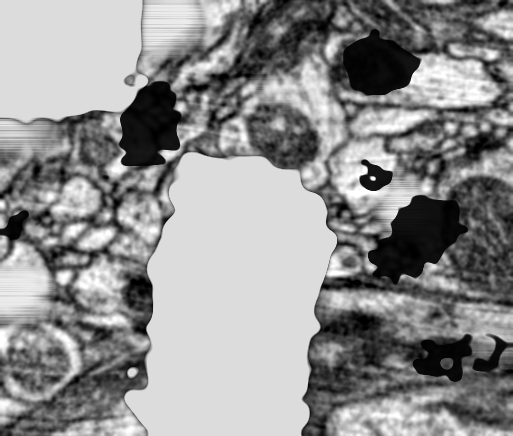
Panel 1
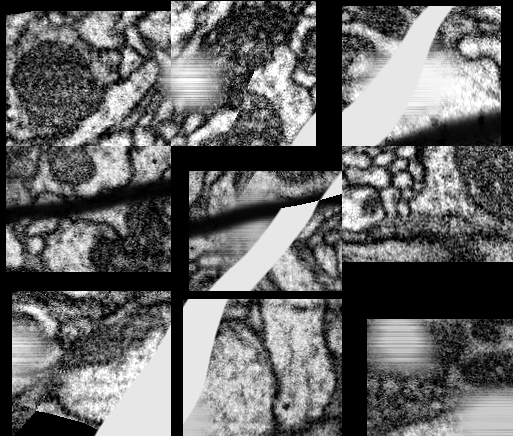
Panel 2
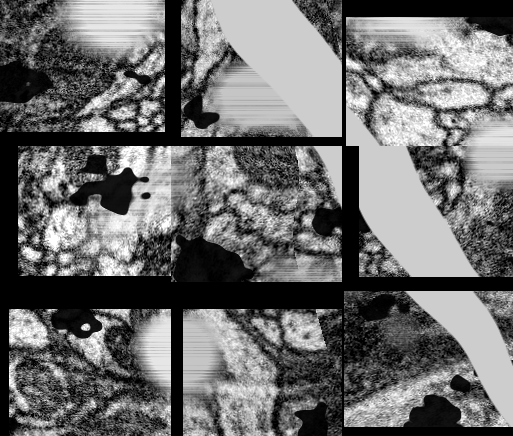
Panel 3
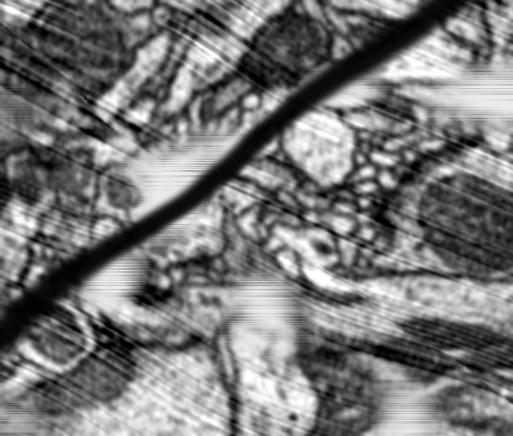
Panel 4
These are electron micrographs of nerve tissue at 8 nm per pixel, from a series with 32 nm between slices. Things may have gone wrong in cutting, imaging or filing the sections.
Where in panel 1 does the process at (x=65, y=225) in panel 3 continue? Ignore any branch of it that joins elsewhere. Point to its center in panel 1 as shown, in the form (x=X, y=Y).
(x=80, y=199)

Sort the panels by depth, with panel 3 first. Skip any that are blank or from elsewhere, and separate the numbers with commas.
3, 2, 1, 4

